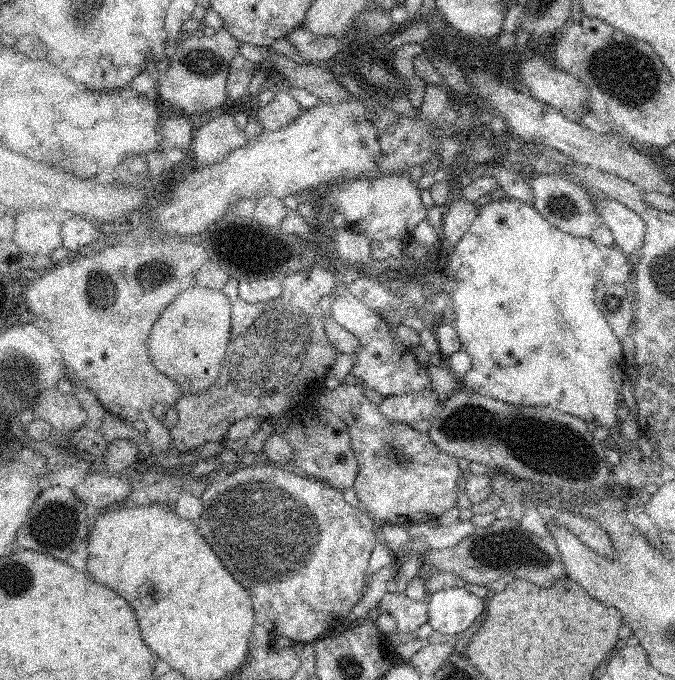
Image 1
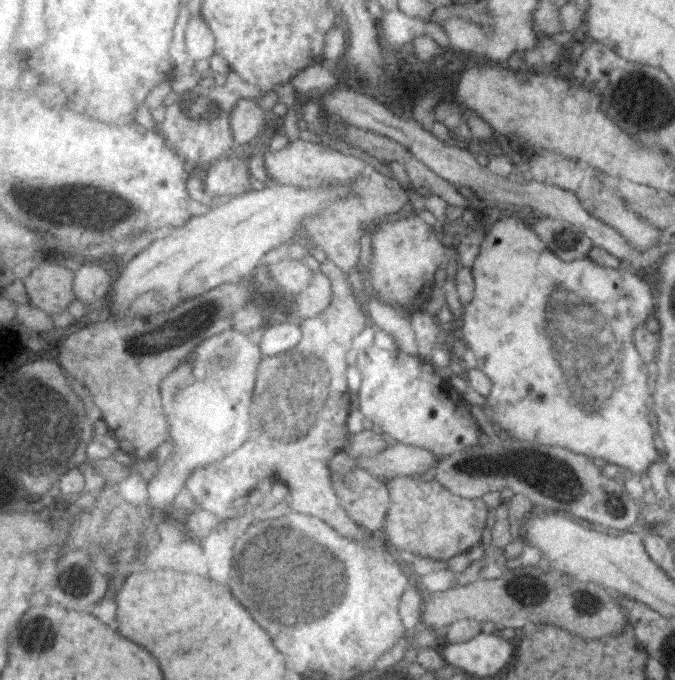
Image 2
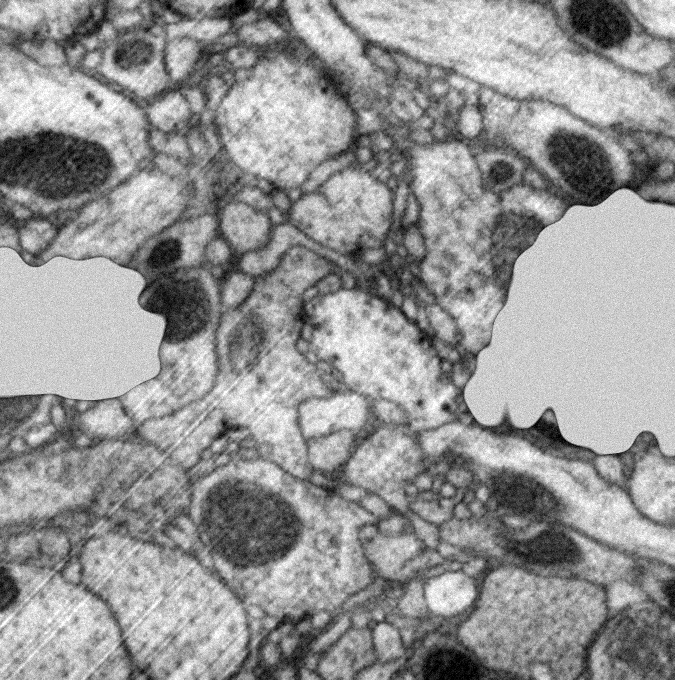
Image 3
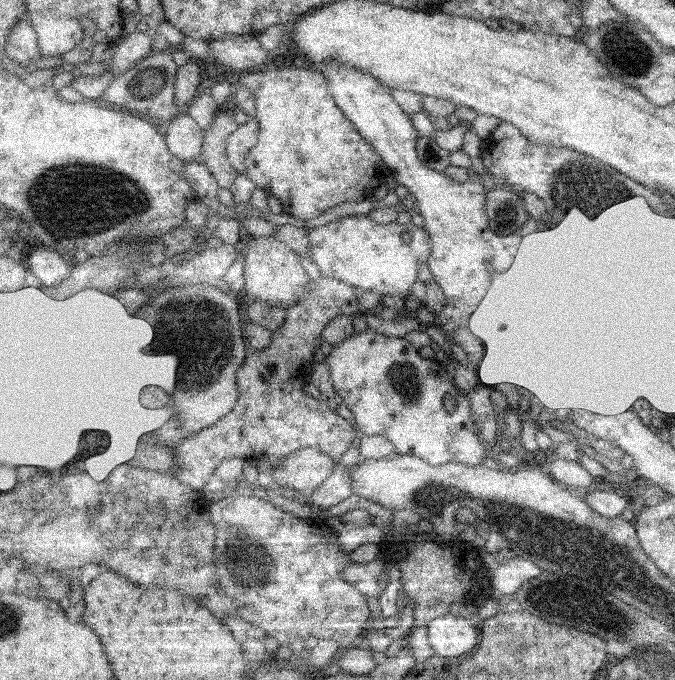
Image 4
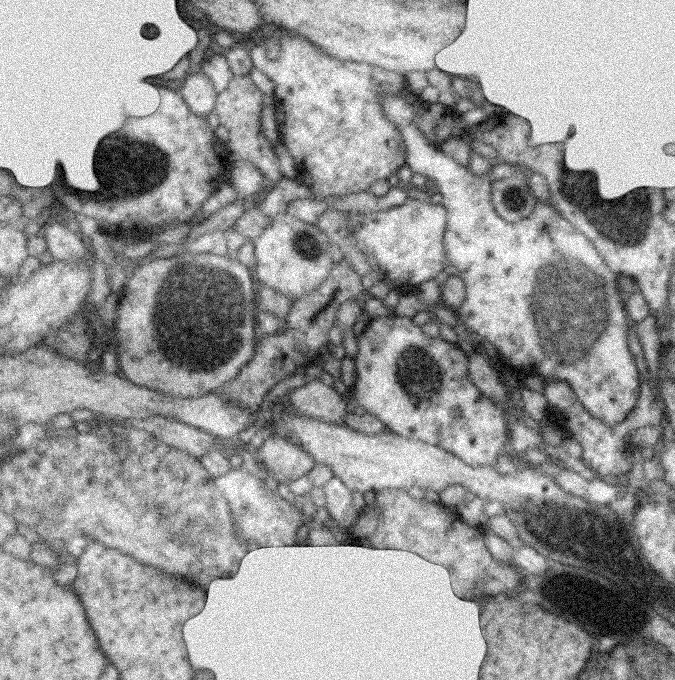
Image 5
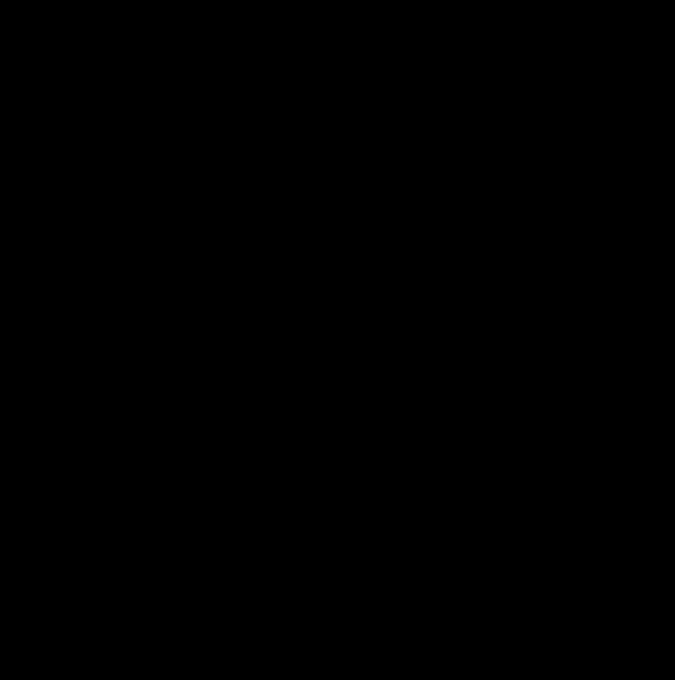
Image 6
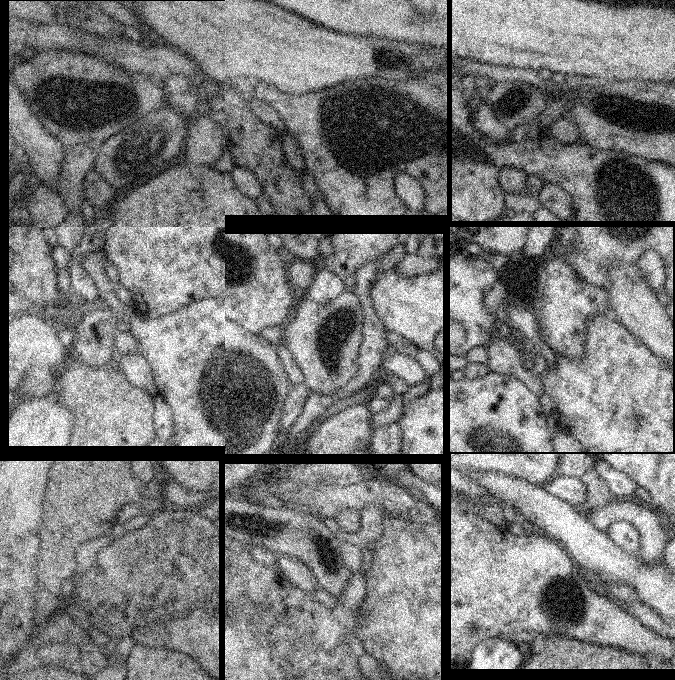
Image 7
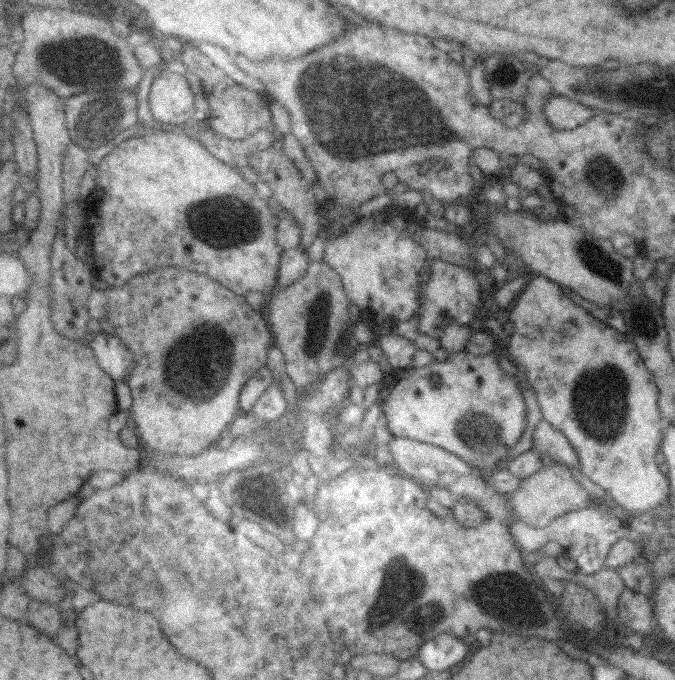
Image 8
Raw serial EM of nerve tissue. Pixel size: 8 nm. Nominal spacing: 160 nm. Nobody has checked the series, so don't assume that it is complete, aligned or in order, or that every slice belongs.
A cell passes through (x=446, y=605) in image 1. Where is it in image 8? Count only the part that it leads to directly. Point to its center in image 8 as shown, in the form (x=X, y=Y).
(x=443, y=652)

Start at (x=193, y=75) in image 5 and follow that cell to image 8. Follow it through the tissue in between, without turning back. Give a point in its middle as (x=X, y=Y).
(x=171, y=101)

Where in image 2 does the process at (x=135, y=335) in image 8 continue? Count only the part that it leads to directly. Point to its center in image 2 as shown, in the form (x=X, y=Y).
(x=209, y=400)

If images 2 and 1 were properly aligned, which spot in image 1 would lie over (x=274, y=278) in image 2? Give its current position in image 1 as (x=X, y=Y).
(x=262, y=232)

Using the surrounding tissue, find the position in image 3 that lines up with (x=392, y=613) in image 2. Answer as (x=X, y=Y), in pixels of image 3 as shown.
(x=352, y=551)

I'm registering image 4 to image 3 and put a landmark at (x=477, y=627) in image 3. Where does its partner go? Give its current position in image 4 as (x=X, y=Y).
(x=478, y=664)

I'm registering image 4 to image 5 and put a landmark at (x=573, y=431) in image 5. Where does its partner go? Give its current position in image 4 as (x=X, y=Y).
(x=574, y=445)

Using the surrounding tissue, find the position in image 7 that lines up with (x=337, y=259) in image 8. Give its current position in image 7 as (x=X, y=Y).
(x=360, y=294)

